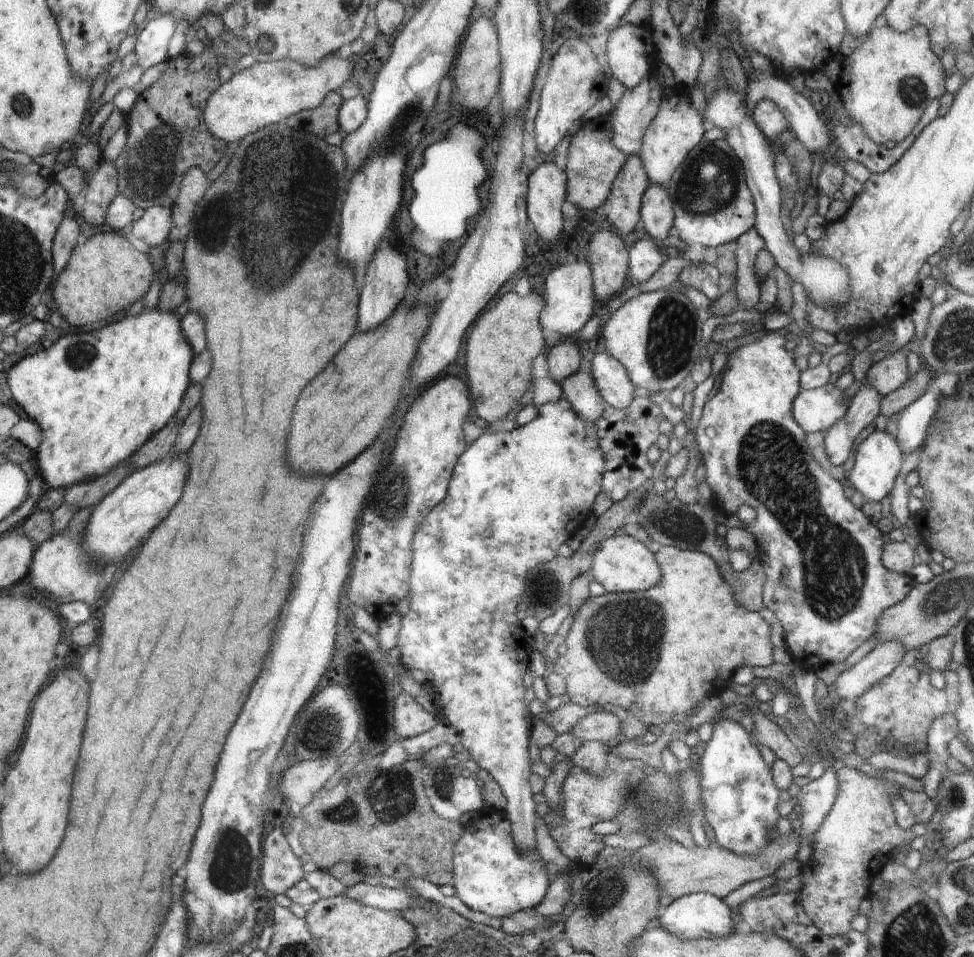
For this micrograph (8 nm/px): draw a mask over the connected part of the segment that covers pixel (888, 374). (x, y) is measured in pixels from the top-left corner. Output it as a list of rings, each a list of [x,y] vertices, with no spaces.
[[[901,350],[893,352],[877,363],[872,363],[867,372],[867,384],[885,397],[899,389],[907,380],[906,356]]]

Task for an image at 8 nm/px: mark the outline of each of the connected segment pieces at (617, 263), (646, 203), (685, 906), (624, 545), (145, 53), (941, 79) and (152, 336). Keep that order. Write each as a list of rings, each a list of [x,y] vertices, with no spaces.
[[[602,226],[602,230],[592,236],[586,260],[595,272],[595,291],[601,302],[618,295],[628,276],[628,252],[624,242],[614,232],[608,232],[608,226]]]
[[[652,183],[643,198],[643,221],[642,224],[656,240],[664,240],[669,236],[672,222],[674,222],[674,212],[672,212],[673,202],[666,196],[666,190],[658,183]]]
[[[692,893],[673,900],[662,908],[661,917],[656,924],[662,925],[667,932],[670,931],[681,939],[726,938],[736,933],[732,909],[721,898],[710,893]]]
[[[627,534],[614,535],[599,544],[589,573],[593,580],[602,584],[606,593],[645,591],[658,585],[663,576],[661,566],[654,560],[654,554],[642,544],[642,540]]]
[[[151,14],[137,35],[134,54],[137,64],[145,72],[154,64],[168,60],[168,43],[176,28],[172,15]]]
[[[888,25],[873,27],[857,48],[843,57],[839,80],[834,84],[835,92],[846,108],[850,120],[859,122],[862,130],[881,145],[894,145],[902,142],[918,124],[928,104],[939,99],[945,92],[947,76],[941,65],[941,57],[935,51],[935,44],[929,38],[924,25],[915,26],[906,32],[892,30]]]
[[[158,308],[143,309],[138,316],[134,318],[124,318],[119,322],[108,324],[100,330],[94,332],[78,332],[70,334],[56,341],[52,348],[42,349],[34,355],[28,355],[19,360],[12,368],[7,369],[7,381],[12,390],[12,398],[16,404],[26,412],[38,426],[42,428],[42,444],[36,450],[39,471],[46,486],[57,489],[66,487],[67,489],[74,485],[79,485],[84,481],[92,480],[96,477],[102,477],[108,474],[113,467],[124,463],[148,442],[152,436],[162,431],[178,412],[186,389],[191,384],[190,370],[194,364],[194,354],[191,346],[187,343],[182,332],[181,322],[178,322],[172,313],[160,311]]]

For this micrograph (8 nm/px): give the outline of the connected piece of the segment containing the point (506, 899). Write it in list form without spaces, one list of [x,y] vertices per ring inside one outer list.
[[[482,808],[476,812],[472,823],[465,827],[462,837],[455,842],[453,849],[454,877],[453,885],[459,899],[474,910],[494,916],[510,917],[514,913],[538,906],[550,888],[550,881],[544,861],[537,851],[519,851],[511,835],[511,822],[503,812]]]

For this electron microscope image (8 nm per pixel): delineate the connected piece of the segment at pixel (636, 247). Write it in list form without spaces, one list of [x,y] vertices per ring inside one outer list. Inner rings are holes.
[[[639,239],[631,248],[631,273],[634,284],[647,281],[666,260],[660,248],[649,239]]]

